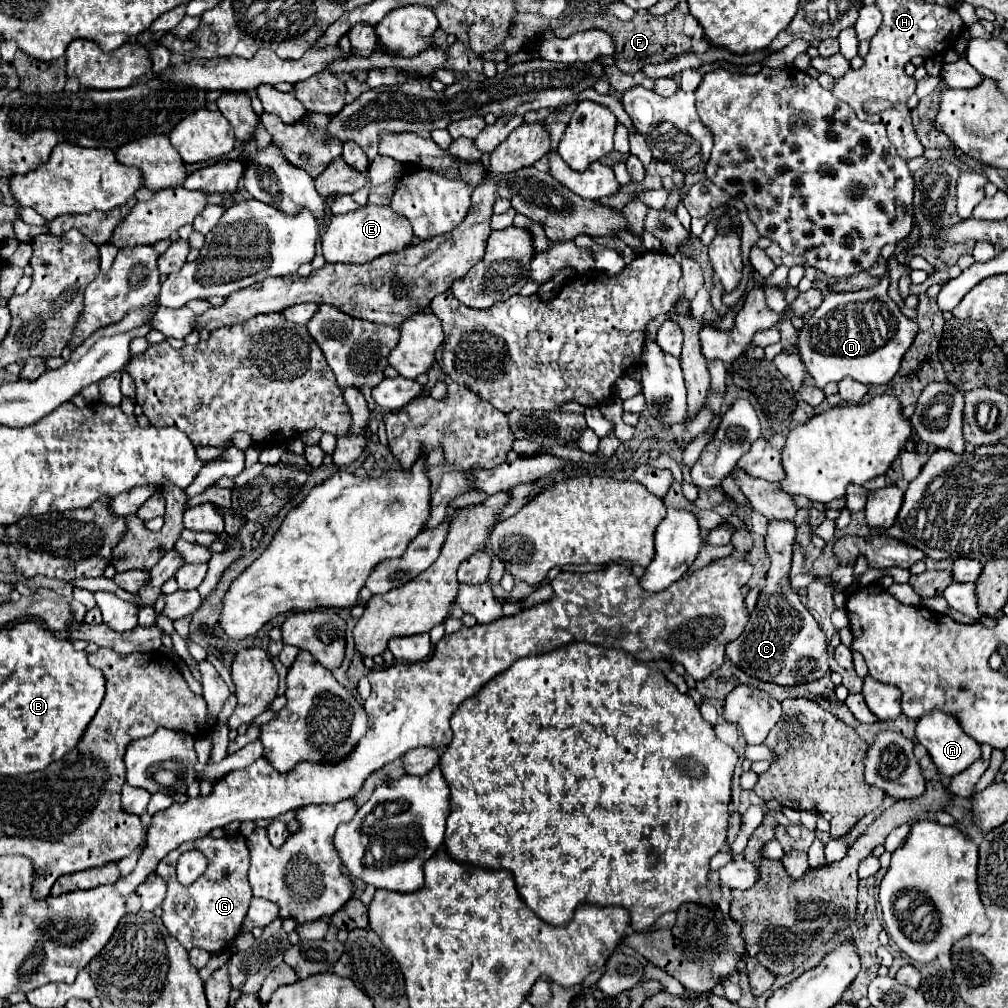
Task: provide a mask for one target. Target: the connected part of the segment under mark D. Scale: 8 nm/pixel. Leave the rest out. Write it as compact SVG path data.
M915 222L910 235L897 244L887 259L886 273L876 286L858 292L824 290L824 302L810 314L798 336L800 358L818 388L824 388L828 382L840 382L846 376L852 376L868 386L888 384L898 372L902 356L914 342L918 324L906 318L898 304L888 296L889 262L910 247L918 239L919 233L920 228Z

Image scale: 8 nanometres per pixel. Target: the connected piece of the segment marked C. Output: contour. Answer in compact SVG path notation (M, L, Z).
M794 522L768 524L766 550L770 554L772 564L768 570L766 586L758 598L754 612L750 614L746 630L732 644L726 646L726 658L734 662L740 670L744 670L748 676L780 686L796 686L800 682L812 682L822 678L830 670L826 636L788 582L794 536L796 536Z

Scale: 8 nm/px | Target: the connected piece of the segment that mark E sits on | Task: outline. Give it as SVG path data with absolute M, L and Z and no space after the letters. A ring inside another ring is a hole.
M368 204L354 212L338 214L330 218L326 232L322 234L322 252L326 262L346 262L346 264L364 264L382 254L404 250L414 242L412 224L400 214L396 214L390 206Z

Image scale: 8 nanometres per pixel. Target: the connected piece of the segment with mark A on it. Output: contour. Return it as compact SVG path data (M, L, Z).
M932 710L918 720L916 740L928 750L928 754L932 756L932 762L938 766L938 772L946 778L952 778L952 776L964 772L970 764L974 764L980 758L980 744L976 740L972 740L960 728L960 724L954 716L944 714L942 710Z

